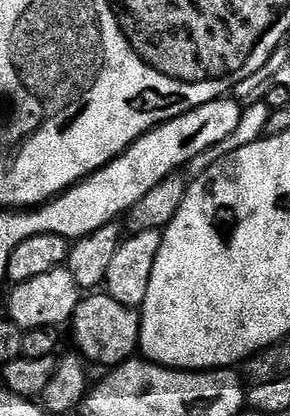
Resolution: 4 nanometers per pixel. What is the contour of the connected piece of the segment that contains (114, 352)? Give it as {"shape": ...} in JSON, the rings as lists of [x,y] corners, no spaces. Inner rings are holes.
{"shape":[[[92,292],[81,297],[70,329],[76,341],[75,349],[81,358],[89,363],[97,362],[103,368],[115,368],[137,353],[140,345],[140,311],[118,304],[118,300],[114,300],[107,292]]]}

